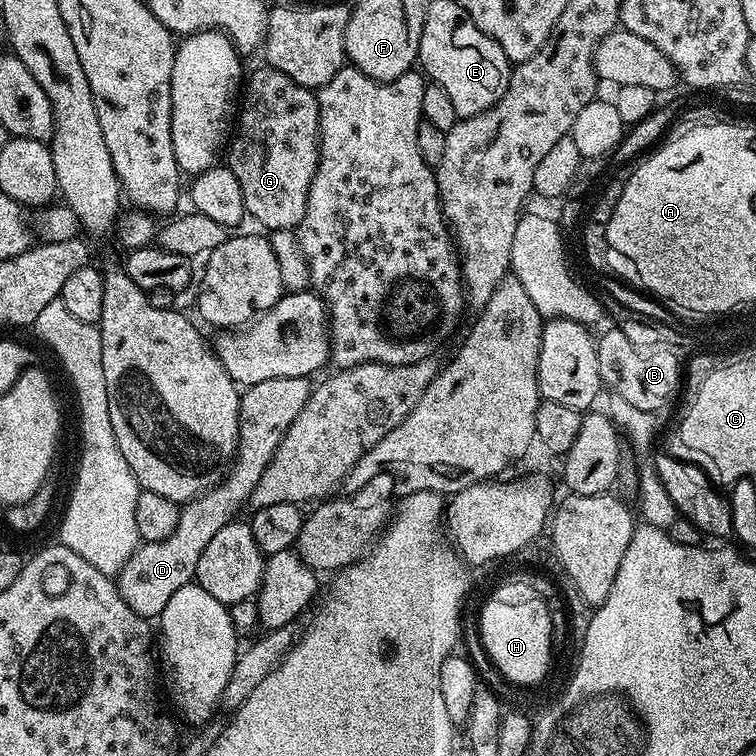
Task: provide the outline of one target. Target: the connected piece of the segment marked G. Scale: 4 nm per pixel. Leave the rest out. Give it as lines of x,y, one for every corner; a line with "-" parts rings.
261,66
252,77
247,77
242,88
242,103
234,124
234,135
226,148
226,166
242,186
245,213
261,224
264,230
290,228
295,230
306,214
310,182
320,161
320,111
316,92
294,82
282,70

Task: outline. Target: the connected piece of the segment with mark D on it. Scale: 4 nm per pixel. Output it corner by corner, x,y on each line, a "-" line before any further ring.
303,376
266,378
266,382
249,384
241,391
240,441
228,475
215,487
181,507
178,526
170,538
162,538
162,542
141,543
115,577
116,587
130,610
145,618
159,617
175,592
195,581
202,550
206,550
210,538
214,538
222,526
233,523
236,511
248,504
254,486
258,486
258,478
262,478
262,470
266,470
286,430
290,430
290,422
302,414
302,406
306,406
313,389
313,385
308,383

